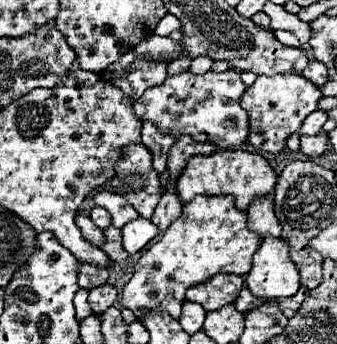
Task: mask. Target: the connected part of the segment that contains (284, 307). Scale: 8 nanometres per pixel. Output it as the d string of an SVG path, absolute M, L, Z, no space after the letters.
M302 285L302 287L298 289L298 293L296 293L296 295L288 297L288 299L278 299L278 307L280 307L280 311L290 319L290 317L300 309L302 301L306 299L306 295L308 295L308 289Z

